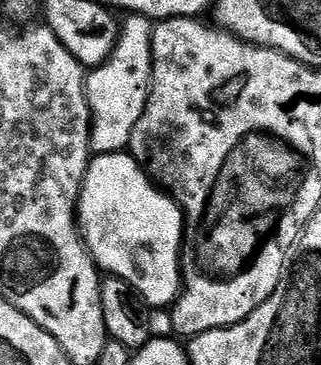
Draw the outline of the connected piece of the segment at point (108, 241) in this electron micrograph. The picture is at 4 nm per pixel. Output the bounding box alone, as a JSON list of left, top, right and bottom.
[76,151,184,310]

